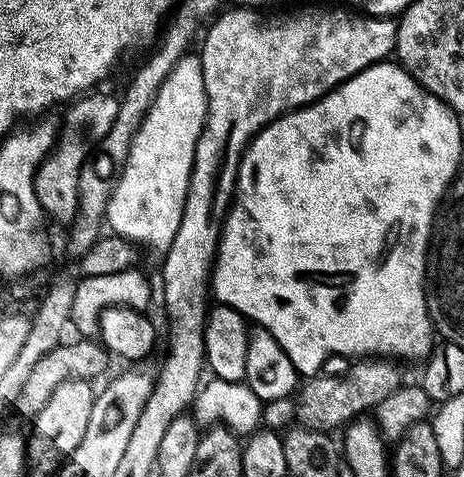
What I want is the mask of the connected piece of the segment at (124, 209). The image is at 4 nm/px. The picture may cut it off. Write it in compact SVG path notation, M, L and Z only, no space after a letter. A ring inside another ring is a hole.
M186 55L181 57L175 67L163 79L151 107L145 113L141 126L133 137L125 164L119 170L117 185L112 186L109 202L105 204L105 221L114 234L125 237L136 243L138 247L145 245L154 249L157 255L164 254L171 247L175 233L179 231L179 223L183 219L183 207L189 190L189 180L195 159L195 143L199 143L199 135L205 126L207 115L207 91L203 87L203 67L200 56Z

